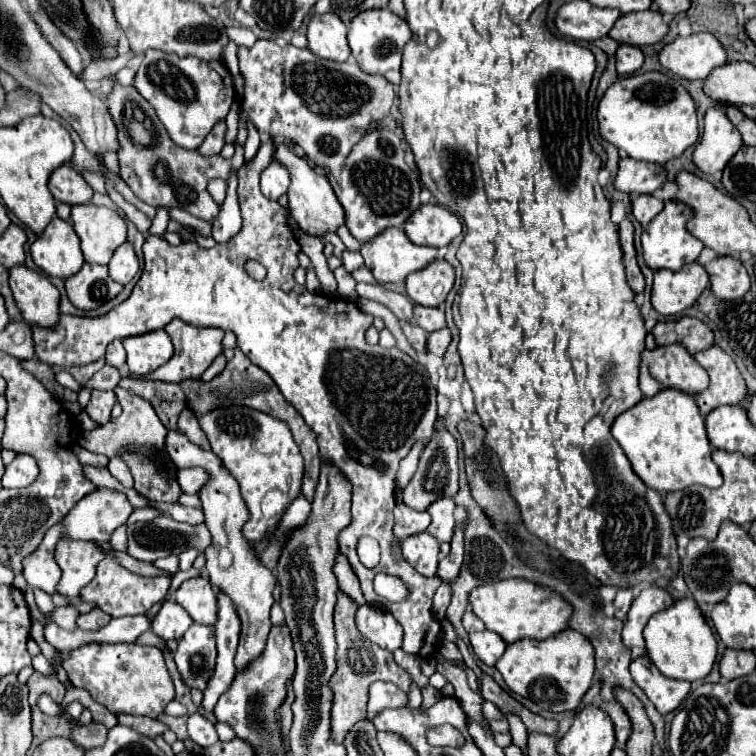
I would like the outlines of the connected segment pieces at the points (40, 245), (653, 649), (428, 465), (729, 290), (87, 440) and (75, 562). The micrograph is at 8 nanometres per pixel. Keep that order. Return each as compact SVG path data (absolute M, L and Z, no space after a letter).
M53 217L29 251L35 265L49 277L69 279L85 263L73 225L59 217Z
M679 599L671 605L671 609L653 615L643 631L643 637L647 643L649 659L669 679L697 681L705 679L713 669L717 657L717 641L693 599Z
M437 417L435 421L435 435L431 441L425 445L419 465L407 487L403 489L403 503L409 505L411 509L425 511L433 501L441 497L453 497L459 491L459 467L457 467L457 443L455 437L447 431L445 419Z
M717 257L705 269L711 279L711 291L721 301L741 299L751 287L749 273L737 257Z
M115 387L113 389L117 395L117 401L123 407L123 413L113 419L111 423L105 423L93 431L83 431L81 437L77 439L77 443L93 453L103 453L105 457L113 457L117 455L117 449L159 449L165 445L165 433L167 429L161 425L161 421L157 421L157 413L153 413L153 407L149 405L149 401L145 401L143 397L137 397L135 393Z
M65 537L59 539L55 547L55 561L63 575L57 591L65 597L79 595L81 587L85 587L95 577L95 567L103 557L105 553L95 541L73 541Z

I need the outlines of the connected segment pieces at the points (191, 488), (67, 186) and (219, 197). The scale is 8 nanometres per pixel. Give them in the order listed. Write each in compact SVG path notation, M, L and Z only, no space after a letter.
M179 469L177 471L177 481L183 489L183 493L199 493L201 483L207 481L207 475L203 473L203 469Z
M61 165L51 173L49 191L57 201L67 205L89 203L93 197L93 189L87 185L83 175L69 165Z
M225 179L209 181L209 193L217 201L217 205L221 205L225 201L225 195L227 195L227 181Z

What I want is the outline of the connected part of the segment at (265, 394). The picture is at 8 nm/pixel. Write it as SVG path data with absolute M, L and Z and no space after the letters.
M235 349L235 355L231 361L227 361L223 373L219 373L215 379L211 381L201 381L201 379L187 379L179 383L189 399L191 409L199 415L205 415L217 407L231 407L231 405L245 405L257 411L263 411L267 415L273 415L281 421L285 421L301 449L301 455L305 459L305 475L303 475L303 495L313 501L313 493L315 493L315 485L317 485L317 477L319 477L319 467L321 467L321 459L319 459L319 449L317 449L317 437L313 433L313 429L309 429L309 425L305 425L303 417L293 409L293 405L289 405L285 401L285 397L281 395L281 391L277 389L275 381L269 377L269 373L265 373L263 369L259 369L257 365L253 365L239 349Z

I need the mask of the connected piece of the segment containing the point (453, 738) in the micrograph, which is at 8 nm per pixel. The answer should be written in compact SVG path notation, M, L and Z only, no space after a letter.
M439 725L431 727L427 731L427 741L431 745L447 745L447 747L461 747L463 745L463 735L453 727L453 725Z

